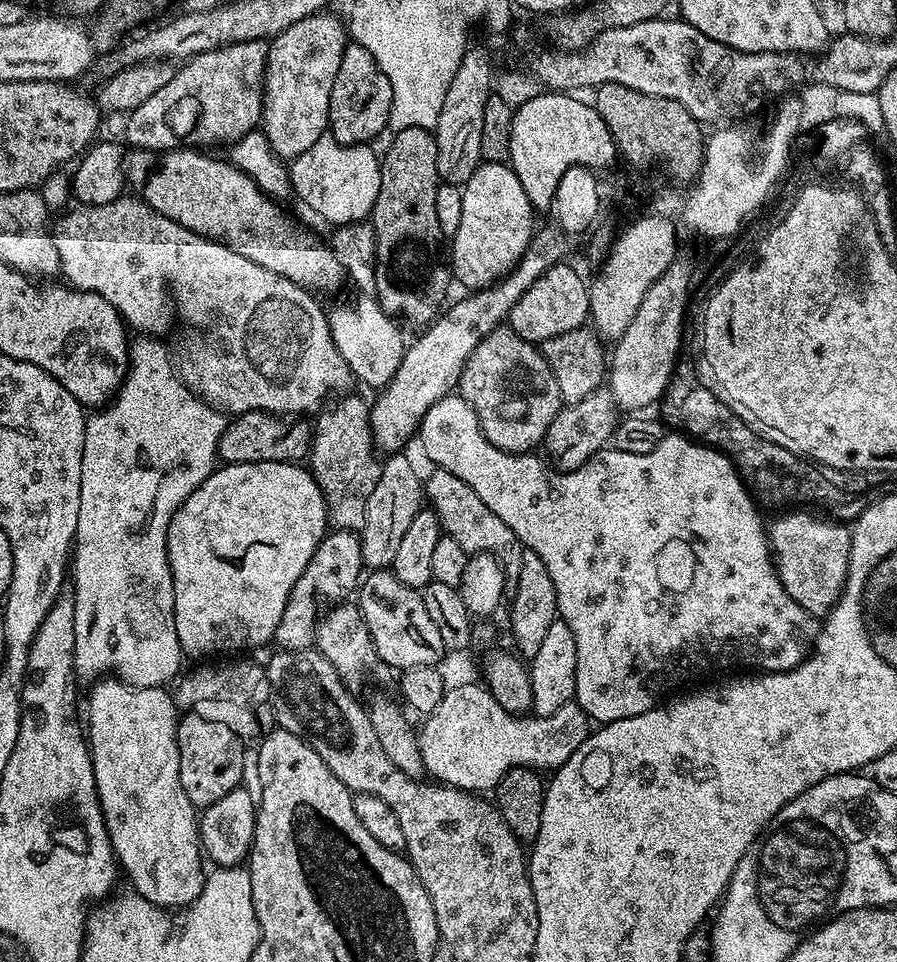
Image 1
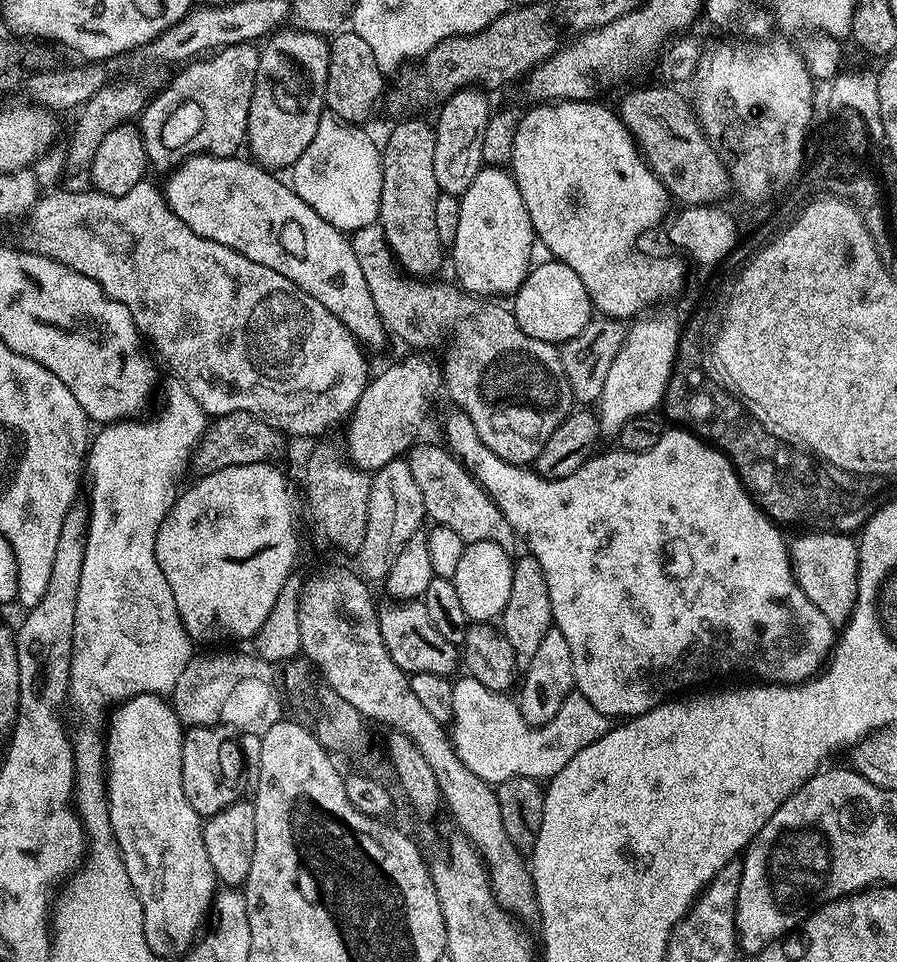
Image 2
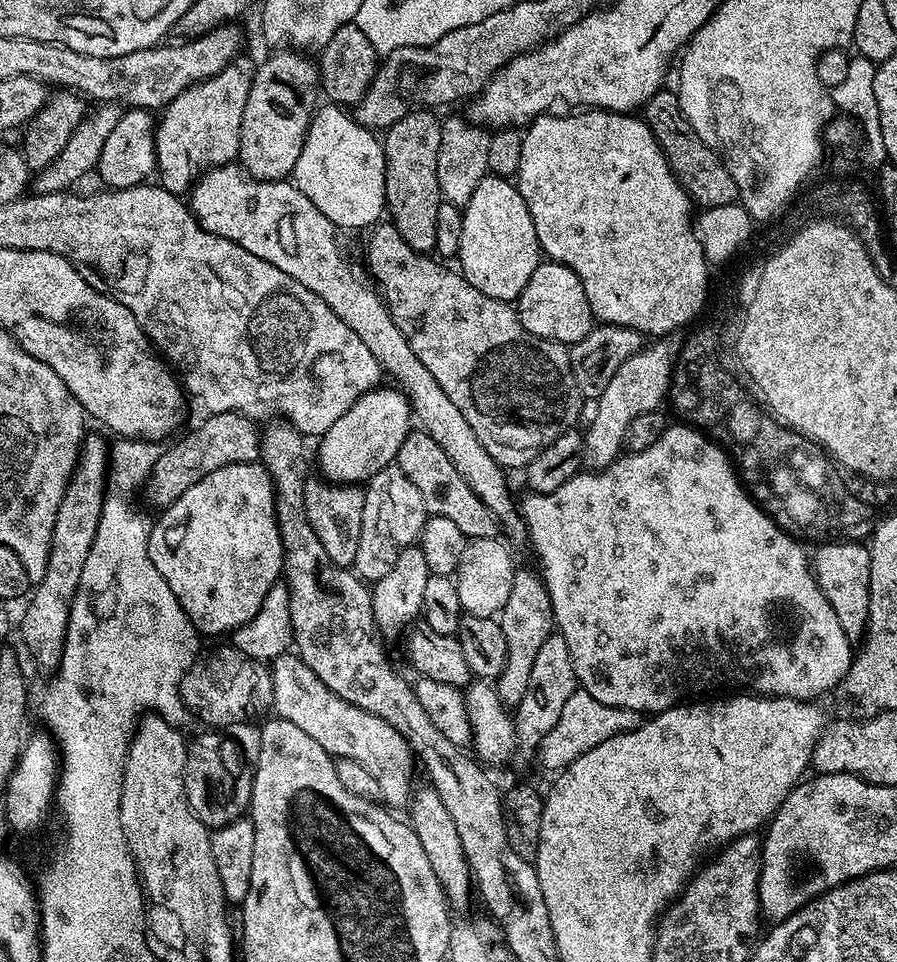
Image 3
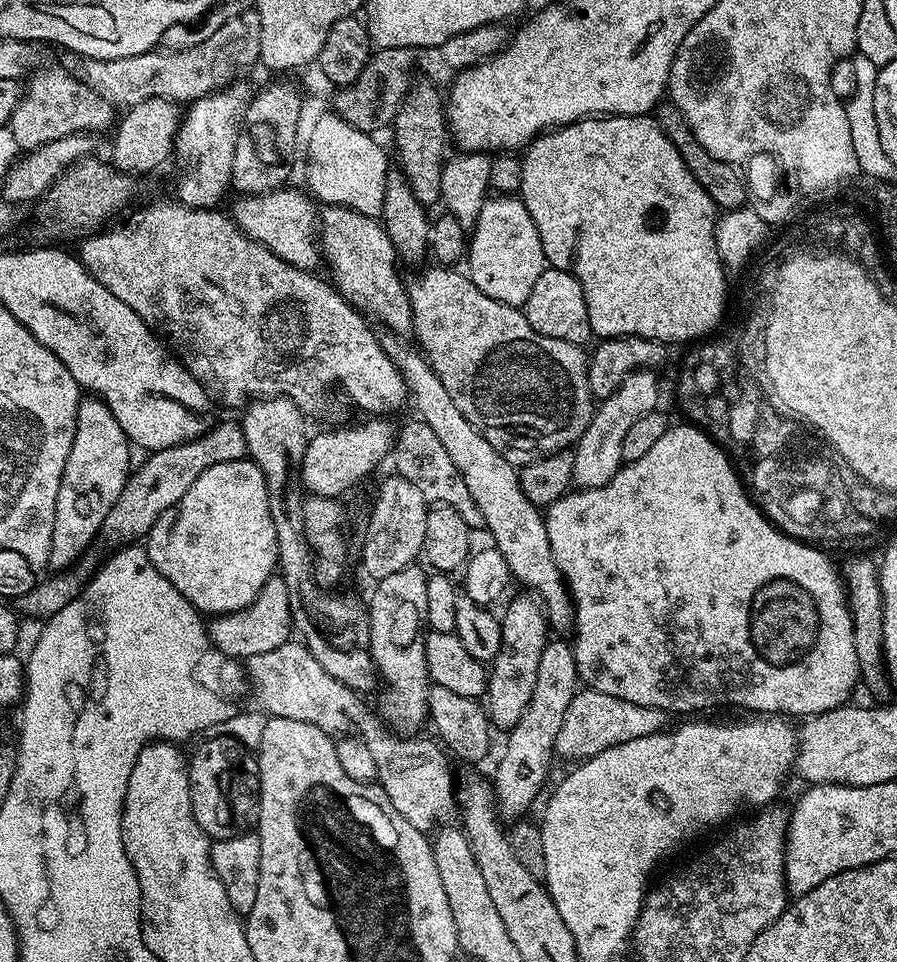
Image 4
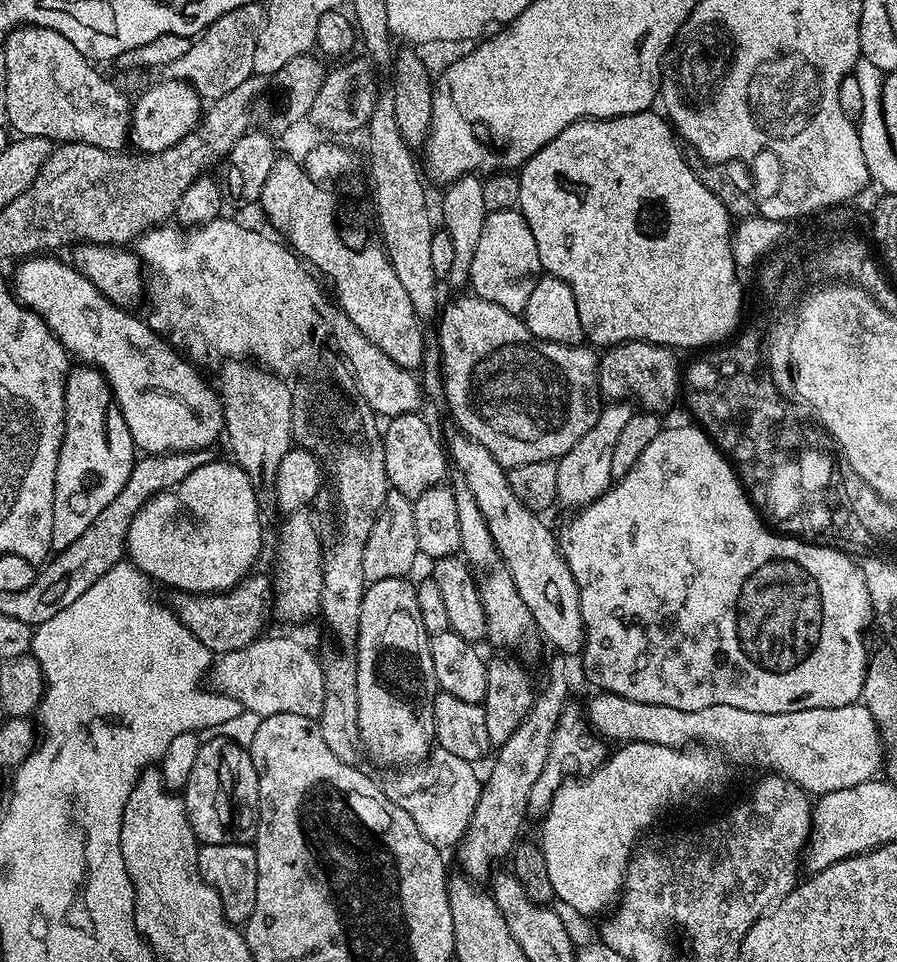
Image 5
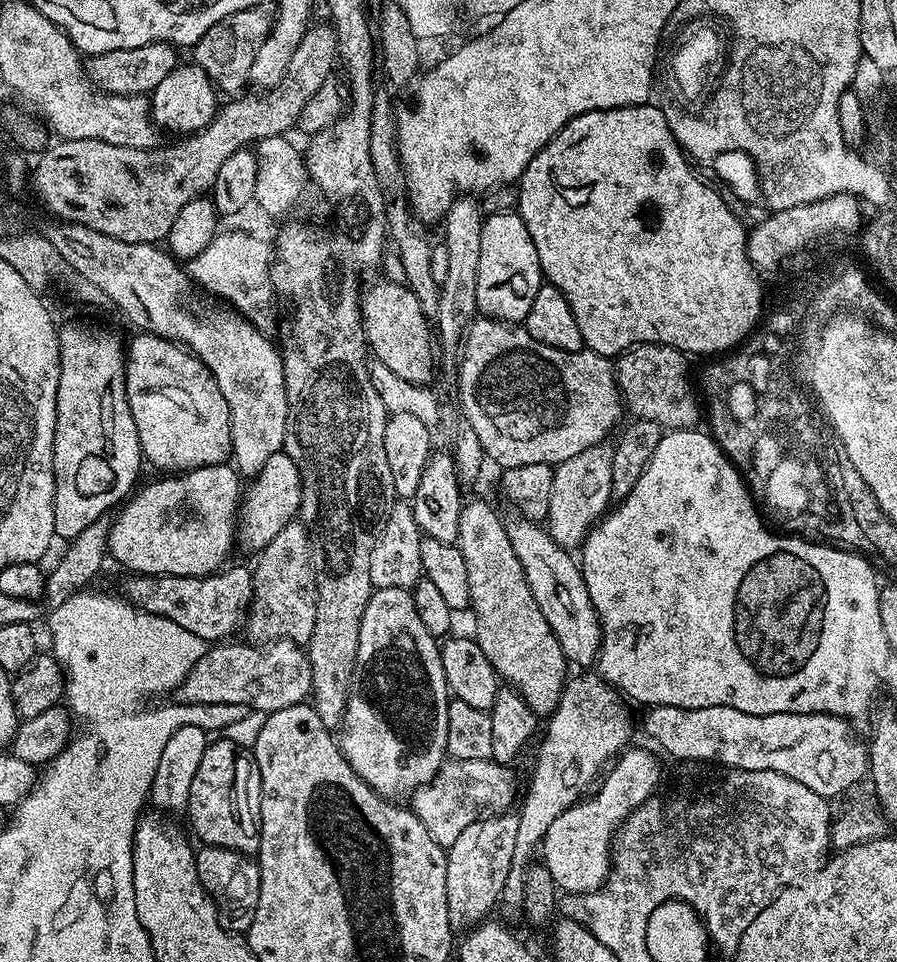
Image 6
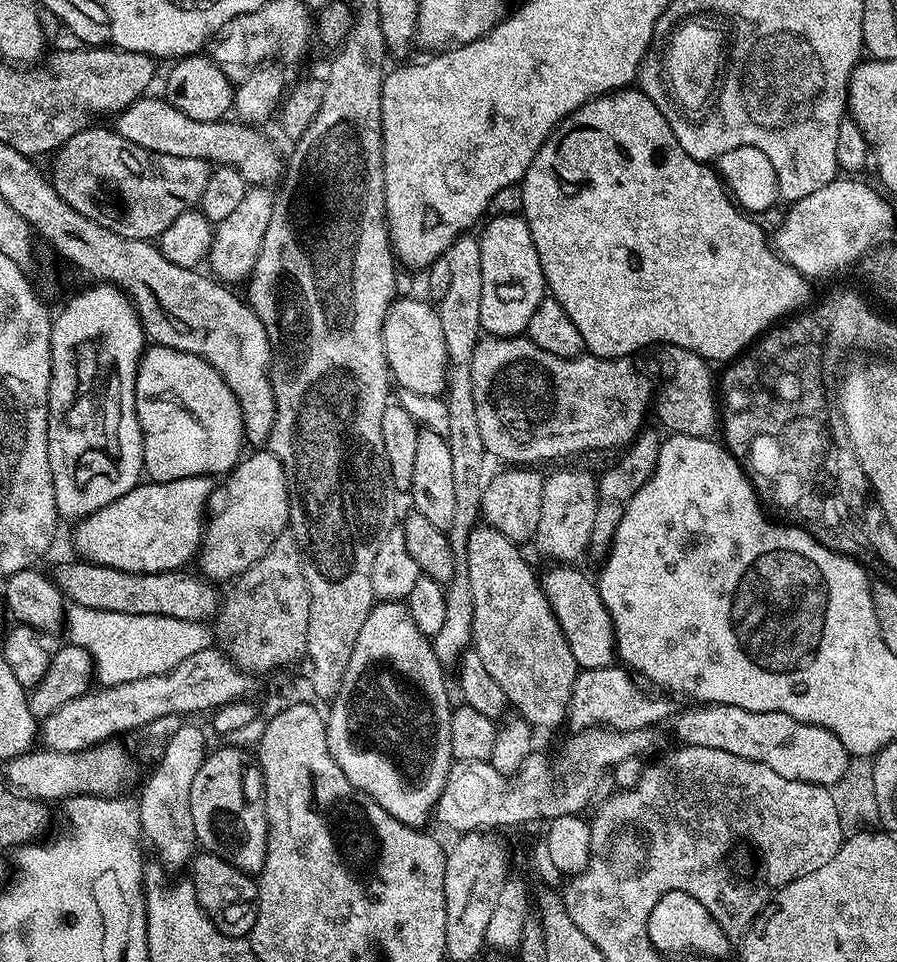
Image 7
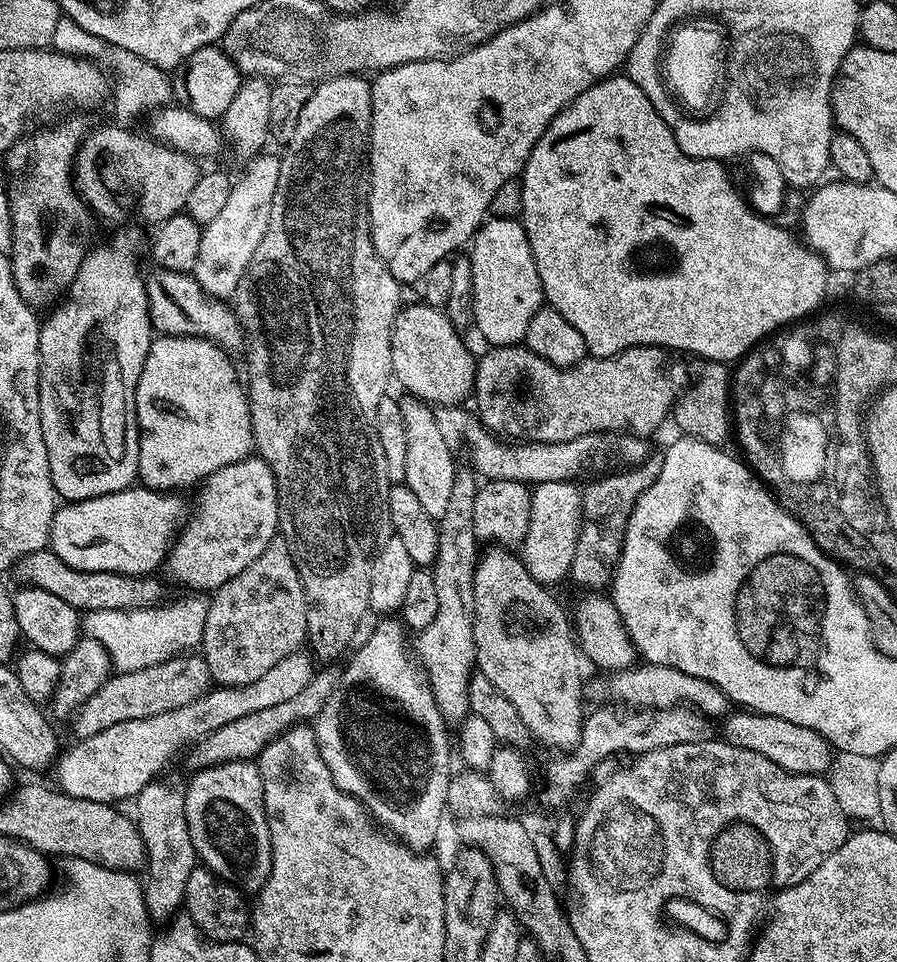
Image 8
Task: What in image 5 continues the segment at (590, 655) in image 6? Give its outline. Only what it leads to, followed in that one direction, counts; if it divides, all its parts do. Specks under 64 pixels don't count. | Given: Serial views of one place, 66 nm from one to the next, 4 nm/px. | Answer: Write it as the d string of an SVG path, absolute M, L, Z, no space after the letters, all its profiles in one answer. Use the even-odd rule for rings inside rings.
M456 434L446 444L446 451L454 465L455 471L461 472L466 478L466 486L470 486L470 494L474 494L474 502L478 502L478 510L482 510L482 518L486 518L486 524L490 530L490 536L494 538L494 546L500 552L500 558L504 561L504 567L510 570L510 578L514 578L514 586L518 586L518 594L522 602L530 610L530 614L536 623L537 633L557 648L565 657L572 656L581 651L584 646L584 623L582 622L582 610L580 609L580 595L578 586L574 582L574 574L570 574L570 566L566 558L560 553L558 536L551 532L543 524L541 517L529 508L514 494L514 490L508 481L508 472L500 465L498 458L486 450L476 440L467 434Z

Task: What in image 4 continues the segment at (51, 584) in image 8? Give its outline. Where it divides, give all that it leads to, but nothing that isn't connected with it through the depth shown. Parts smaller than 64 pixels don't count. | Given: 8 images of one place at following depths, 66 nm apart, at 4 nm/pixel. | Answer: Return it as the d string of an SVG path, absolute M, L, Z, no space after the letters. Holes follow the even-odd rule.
M273 574L264 583L250 606L227 612L224 616L213 616L206 624L209 645L239 662L247 662L251 656L282 646L289 639L288 628L290 632L288 588L284 585L284 577L279 574Z

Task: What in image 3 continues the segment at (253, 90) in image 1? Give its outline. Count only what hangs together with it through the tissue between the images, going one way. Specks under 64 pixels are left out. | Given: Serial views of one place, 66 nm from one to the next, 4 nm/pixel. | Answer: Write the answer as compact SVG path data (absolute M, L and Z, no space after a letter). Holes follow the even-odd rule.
M241 54L218 74L182 90L182 94L178 94L178 98L171 100L159 113L156 120L156 172L160 187L177 194L187 193L208 169L233 163L239 157L242 110L246 110L246 98L254 82L256 65L255 59Z

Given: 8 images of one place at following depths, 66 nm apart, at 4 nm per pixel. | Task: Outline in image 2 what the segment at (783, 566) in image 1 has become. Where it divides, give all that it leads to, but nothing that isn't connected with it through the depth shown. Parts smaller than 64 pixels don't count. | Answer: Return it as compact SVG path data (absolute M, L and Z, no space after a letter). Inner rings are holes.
M808 530L796 541L791 541L792 573L802 586L802 592L834 626L848 623L856 605L858 594L858 562L860 545L851 535L843 532L818 532Z

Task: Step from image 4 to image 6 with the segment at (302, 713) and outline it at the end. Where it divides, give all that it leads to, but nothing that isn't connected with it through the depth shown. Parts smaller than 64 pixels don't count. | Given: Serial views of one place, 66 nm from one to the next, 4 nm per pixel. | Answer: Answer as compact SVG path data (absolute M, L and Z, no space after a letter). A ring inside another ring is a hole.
M273 640L263 646L252 642L232 644L220 642L209 647L194 662L194 666L186 674L186 678L175 689L174 696L181 704L241 704L253 713L267 714L277 712L286 706L305 703L312 694L312 671L307 651L291 640ZM445 759L436 777L412 793L410 811L420 819L422 826L426 826L426 830L430 830L430 838L447 850L454 838L458 838L470 822L481 819L482 814L500 814L513 807L512 776L508 771L505 765L493 759Z

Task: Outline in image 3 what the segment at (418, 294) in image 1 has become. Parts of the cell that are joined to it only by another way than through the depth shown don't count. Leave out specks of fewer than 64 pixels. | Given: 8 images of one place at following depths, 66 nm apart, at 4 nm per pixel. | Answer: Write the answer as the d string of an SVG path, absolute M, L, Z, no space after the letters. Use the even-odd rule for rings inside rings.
M413 110L409 116L403 116L401 120L394 122L394 126L387 128L382 136L382 143L384 145L384 173L386 174L386 198L384 199L386 212L390 217L390 223L392 223L392 225L394 225L398 230L398 234L402 234L404 241L407 242L414 251L421 254L431 253L436 247L436 243L434 242L434 222L438 222L438 206L442 202L440 187L438 186L438 146L442 146L441 123L441 117L437 115L435 111Z

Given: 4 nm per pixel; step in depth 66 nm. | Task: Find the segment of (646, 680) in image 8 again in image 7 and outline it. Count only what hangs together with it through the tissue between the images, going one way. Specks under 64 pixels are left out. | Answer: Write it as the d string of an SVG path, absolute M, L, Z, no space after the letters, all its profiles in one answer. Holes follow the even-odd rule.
M623 666L579 669L568 707L567 727L583 730L610 726L614 732L629 732L659 725L659 720L664 720L667 716L668 719L675 717L678 705L671 695L655 696L652 692L643 692L636 683L637 677Z

